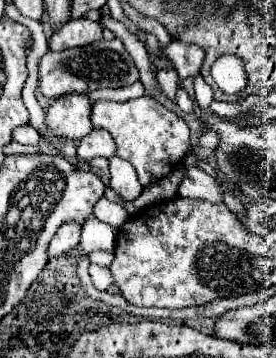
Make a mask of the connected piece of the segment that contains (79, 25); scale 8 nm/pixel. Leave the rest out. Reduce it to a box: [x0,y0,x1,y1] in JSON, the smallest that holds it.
[50,18,102,50]

